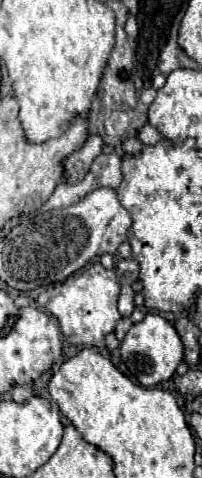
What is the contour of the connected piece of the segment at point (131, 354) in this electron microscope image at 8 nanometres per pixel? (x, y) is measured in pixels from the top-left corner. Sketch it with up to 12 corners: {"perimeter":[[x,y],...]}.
{"perimeter":[[145,315],[121,359],[145,387],[169,381],[183,359],[175,327]]}

